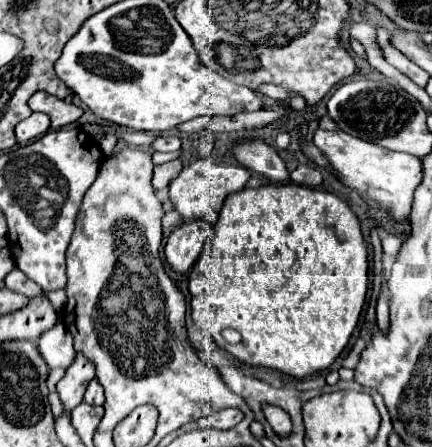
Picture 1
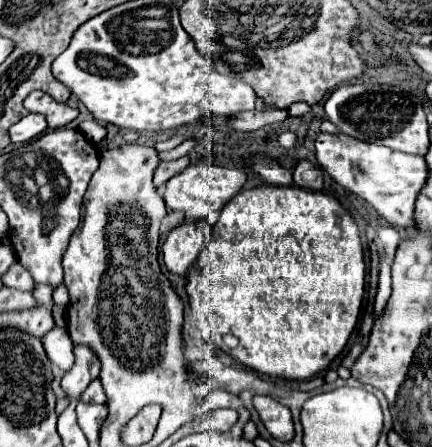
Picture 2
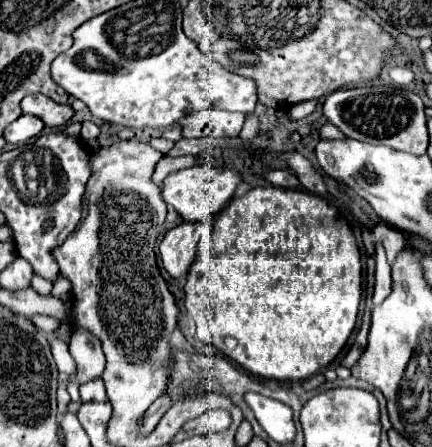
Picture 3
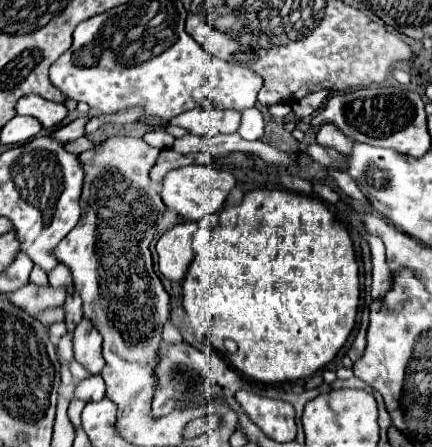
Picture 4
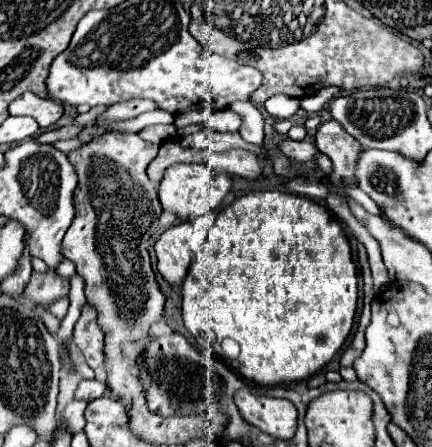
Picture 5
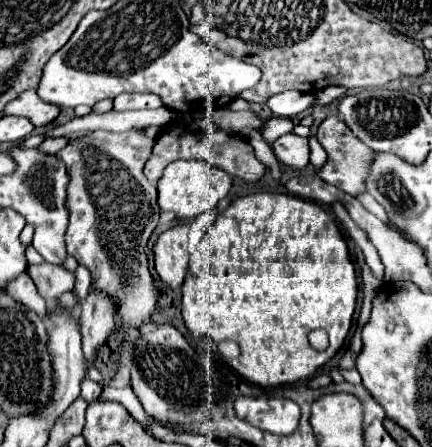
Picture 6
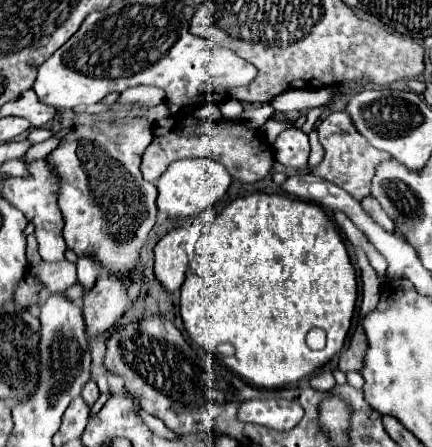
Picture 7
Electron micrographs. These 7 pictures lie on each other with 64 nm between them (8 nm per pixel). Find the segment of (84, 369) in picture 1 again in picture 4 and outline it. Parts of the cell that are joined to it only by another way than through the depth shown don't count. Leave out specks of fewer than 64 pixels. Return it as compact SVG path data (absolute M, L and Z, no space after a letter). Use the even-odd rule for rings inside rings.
M82 320L76 326L72 344L74 360L78 360L90 374L100 374L104 368L102 336L94 330L94 326L88 320Z

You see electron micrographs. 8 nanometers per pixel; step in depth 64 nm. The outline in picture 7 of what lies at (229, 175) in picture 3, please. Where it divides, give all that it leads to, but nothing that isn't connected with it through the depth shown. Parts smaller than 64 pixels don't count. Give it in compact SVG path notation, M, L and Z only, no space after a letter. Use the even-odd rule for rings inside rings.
M192 158L192 160L178 160L168 166L168 170L156 182L158 188L158 210L168 212L170 216L196 216L222 200L230 186L232 178L220 162L210 158Z

